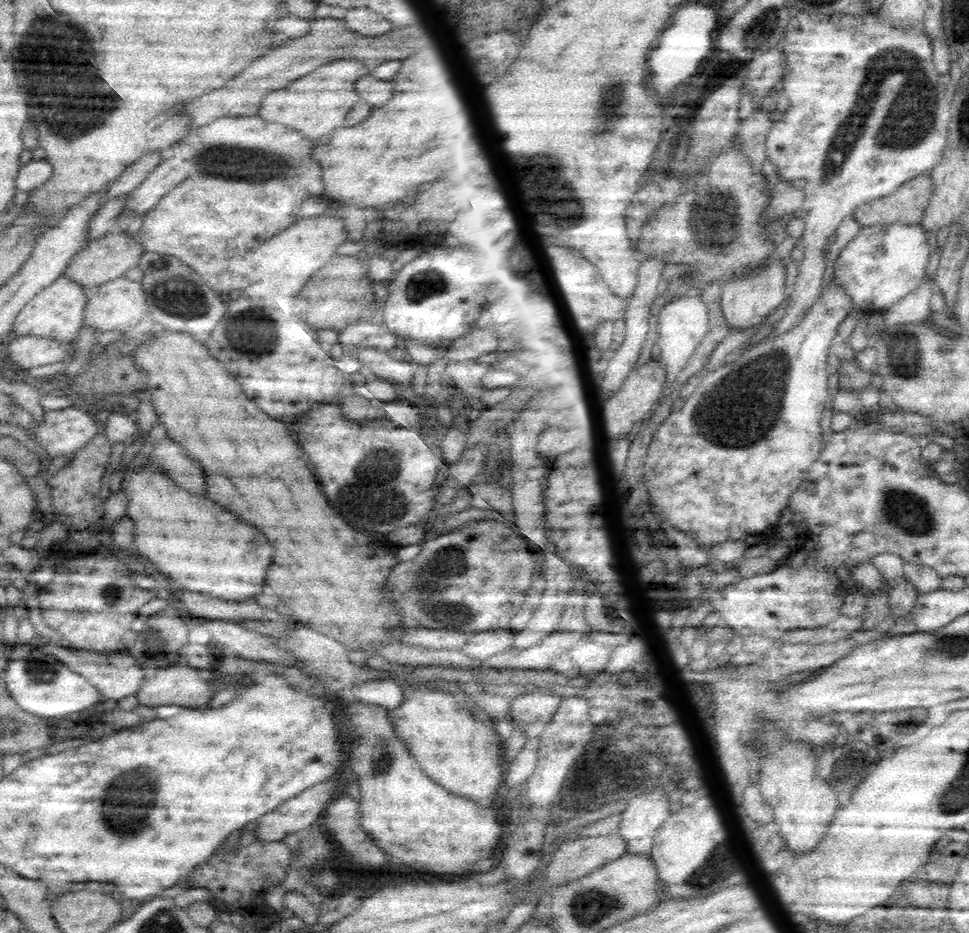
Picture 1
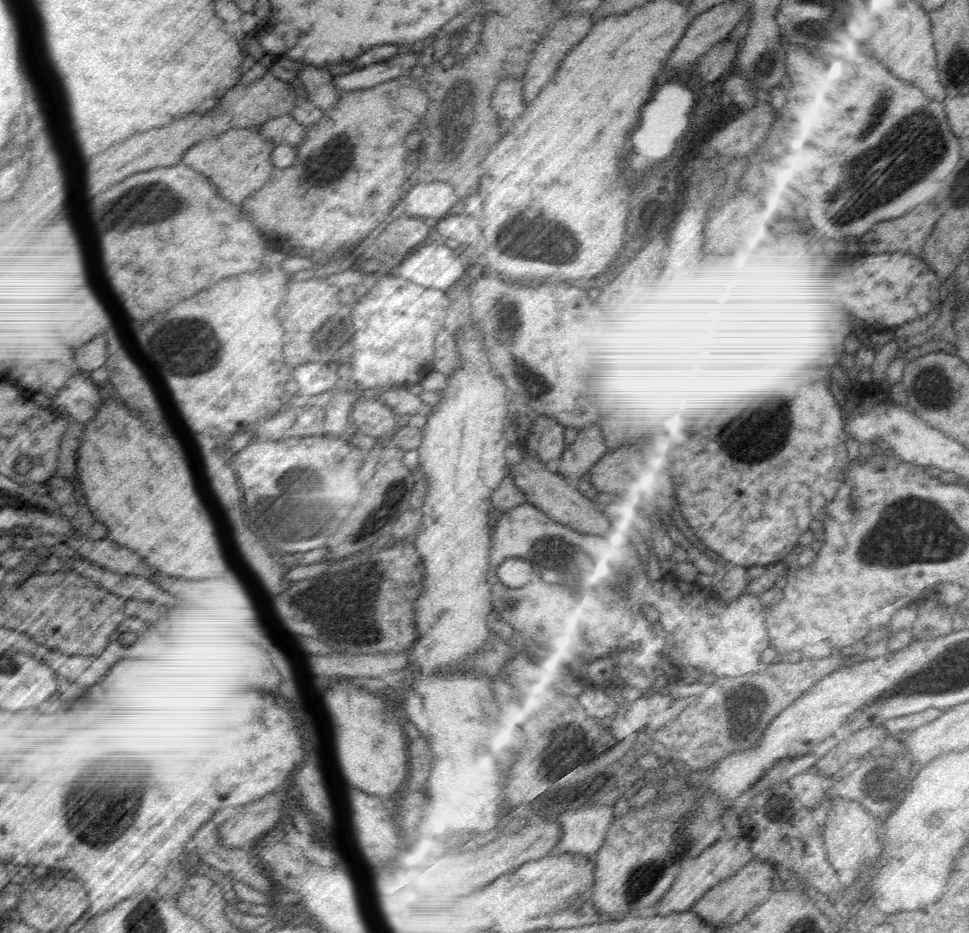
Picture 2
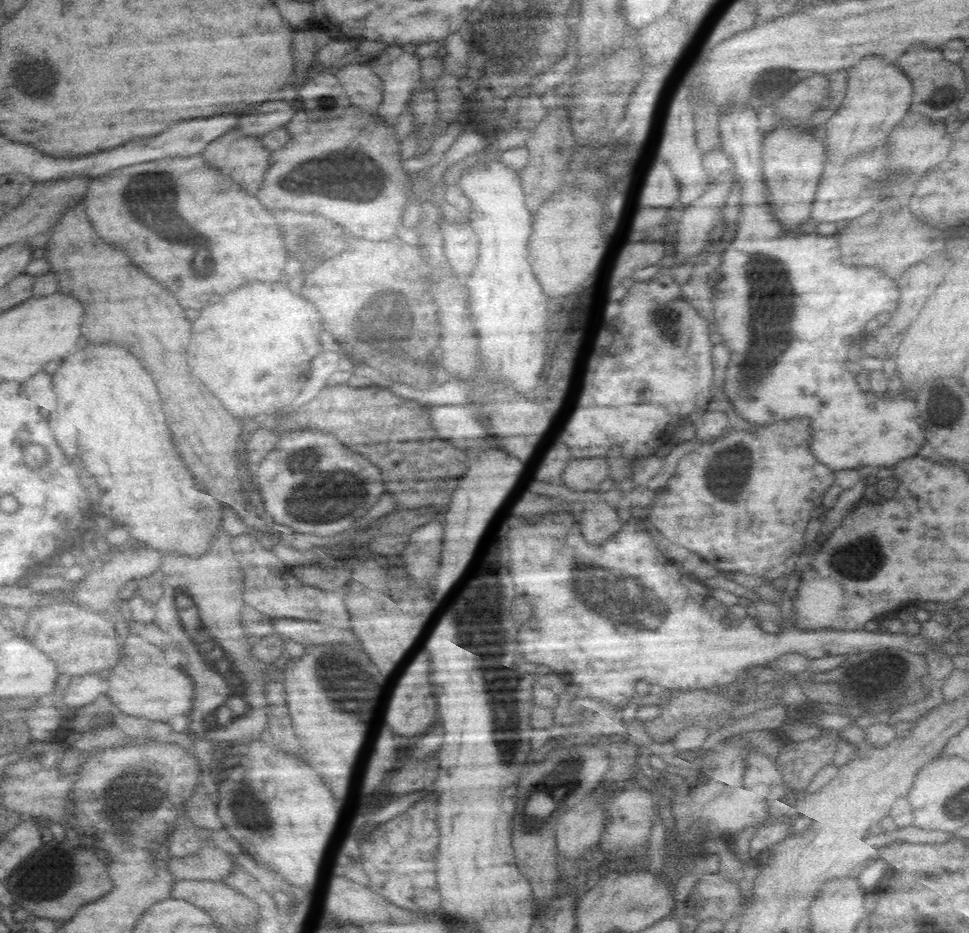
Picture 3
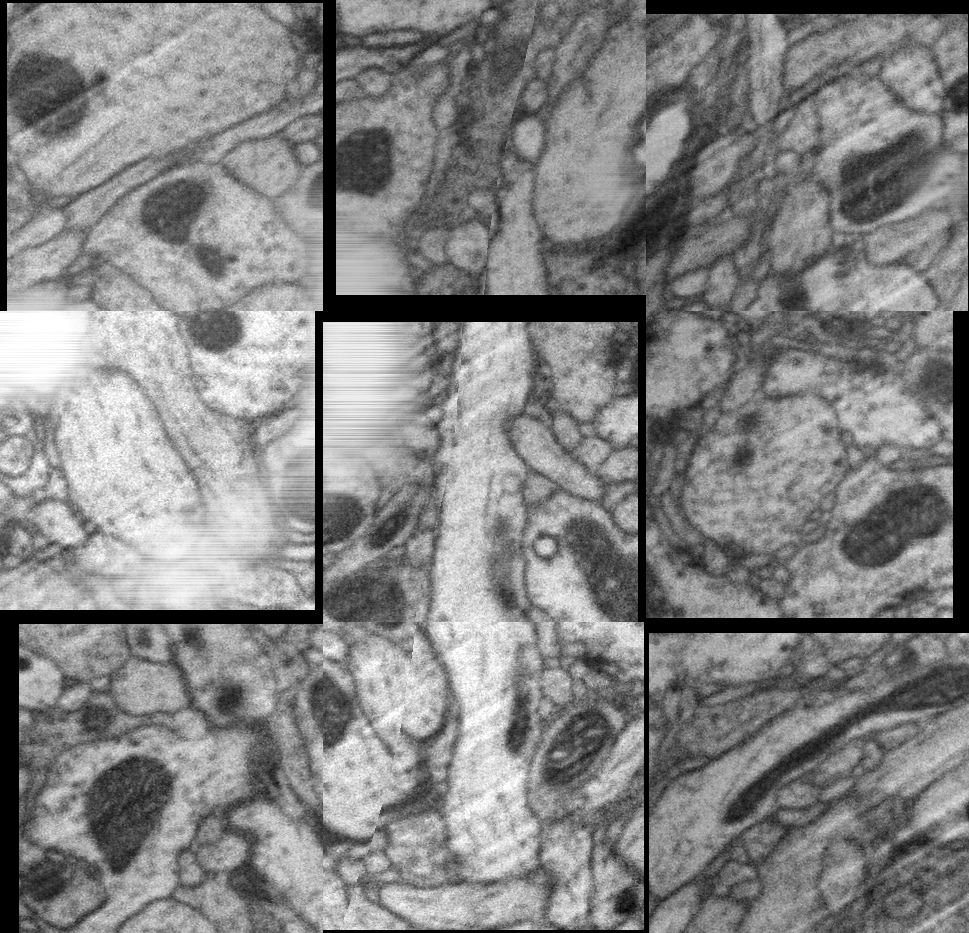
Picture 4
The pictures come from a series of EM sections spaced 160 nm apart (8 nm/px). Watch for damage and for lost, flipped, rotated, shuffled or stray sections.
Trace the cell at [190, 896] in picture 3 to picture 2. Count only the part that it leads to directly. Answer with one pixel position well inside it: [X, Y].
[201, 899]

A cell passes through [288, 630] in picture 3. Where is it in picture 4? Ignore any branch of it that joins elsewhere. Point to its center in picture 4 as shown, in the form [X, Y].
[330, 645]

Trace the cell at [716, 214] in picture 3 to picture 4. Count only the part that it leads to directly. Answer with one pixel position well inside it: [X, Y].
[723, 280]

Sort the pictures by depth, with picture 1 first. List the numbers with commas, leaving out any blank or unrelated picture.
1, 2, 4, 3

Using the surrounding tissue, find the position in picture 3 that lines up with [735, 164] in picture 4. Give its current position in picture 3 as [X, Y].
[704, 149]

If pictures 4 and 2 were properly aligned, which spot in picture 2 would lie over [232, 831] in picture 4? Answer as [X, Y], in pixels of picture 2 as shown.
[218, 826]

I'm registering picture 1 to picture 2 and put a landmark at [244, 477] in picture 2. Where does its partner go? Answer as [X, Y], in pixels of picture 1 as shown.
[312, 467]

